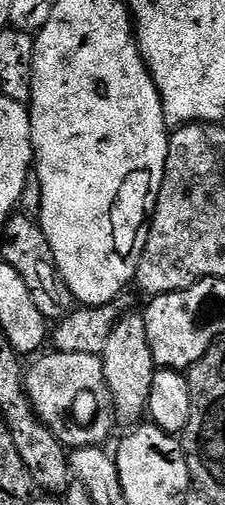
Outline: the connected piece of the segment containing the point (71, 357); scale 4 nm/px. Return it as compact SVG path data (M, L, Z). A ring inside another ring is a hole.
M51 352L45 358L37 357L32 367L28 366L24 374L24 387L28 398L32 403L36 416L39 418L54 437L56 437L65 448L83 448L85 446L100 446L103 438L111 432L114 427L114 418L111 413L99 416L94 426L72 426L68 419L68 413L72 405L83 396L88 394L104 394L104 360L99 354L62 354Z

